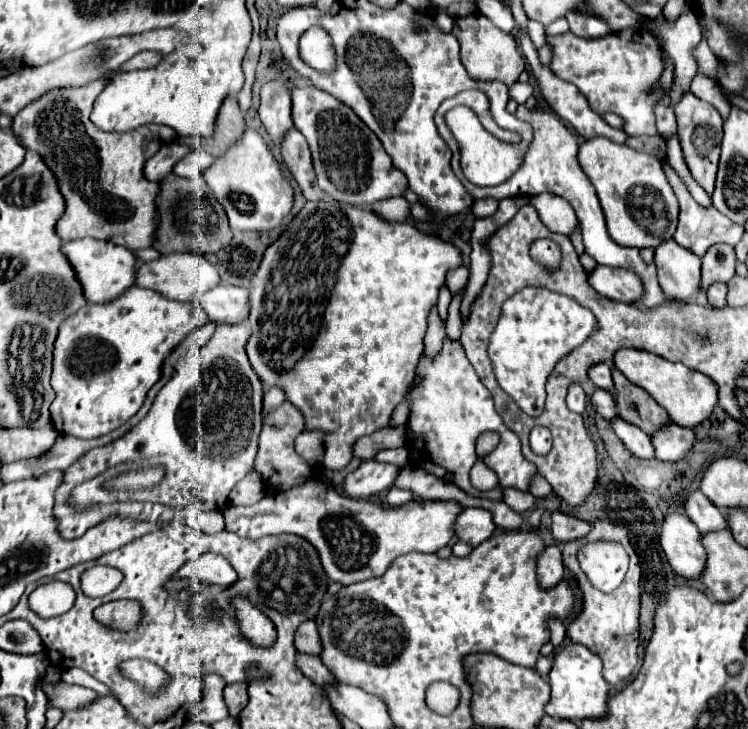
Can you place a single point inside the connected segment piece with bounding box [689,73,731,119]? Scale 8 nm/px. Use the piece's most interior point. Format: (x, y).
(704, 88)

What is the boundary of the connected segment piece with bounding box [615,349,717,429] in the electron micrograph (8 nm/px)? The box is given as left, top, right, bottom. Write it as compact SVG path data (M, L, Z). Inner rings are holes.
M621 349L615 353L615 367L631 379L631 383L643 387L681 427L697 427L703 423L717 405L717 385L699 371L687 369L683 363L671 363L639 349Z

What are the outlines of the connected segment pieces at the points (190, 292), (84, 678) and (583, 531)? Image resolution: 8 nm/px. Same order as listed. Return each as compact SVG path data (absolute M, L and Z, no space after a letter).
M173 253L173 255L163 255L157 261L151 263L141 263L137 269L137 285L145 289L153 289L169 299L175 301L191 301L195 295L203 295L205 291L217 287L221 283L221 277L217 269L197 253Z
M83 669L65 671L63 681L65 681L65 683L71 683L71 685L83 685L83 687L89 687L89 689L97 691L99 695L111 695L111 691L109 691L109 687L107 687L107 685L103 685L101 681L97 681L95 677L91 677L91 675L89 675L89 673L85 673Z
M555 511L551 515L553 523L551 523L551 533L557 541L565 543L565 541L573 541L573 539L581 539L589 533L591 529L591 523L587 521L581 521L577 517L571 517L571 515L565 515L565 513L559 513Z

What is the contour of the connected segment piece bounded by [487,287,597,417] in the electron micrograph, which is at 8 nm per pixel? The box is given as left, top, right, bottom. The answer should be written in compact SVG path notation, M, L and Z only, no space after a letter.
M525 287L503 303L497 325L499 327L489 337L487 349L497 383L527 415L537 417L543 411L545 381L555 363L597 331L597 319L573 297L541 287Z

